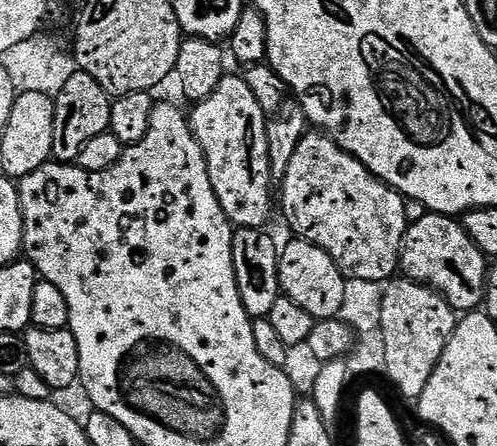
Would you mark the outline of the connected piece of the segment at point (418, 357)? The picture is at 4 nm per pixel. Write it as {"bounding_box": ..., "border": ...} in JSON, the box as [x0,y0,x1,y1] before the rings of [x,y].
{"bounding_box":[380,279,459,403],"border":[[[408,279],[397,280],[390,280],[384,286],[382,299],[380,329],[384,340],[384,354],[387,355],[387,363],[383,373],[385,377],[389,376],[390,383],[409,400],[409,403],[413,403],[423,395],[423,387],[427,387],[427,379],[431,379],[431,375],[455,331],[459,317],[445,301],[445,298],[433,289]]]}

